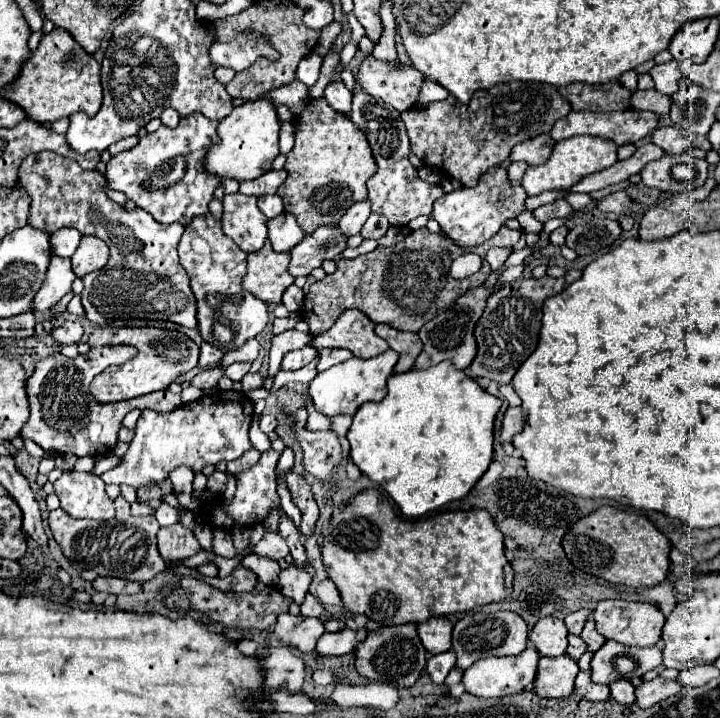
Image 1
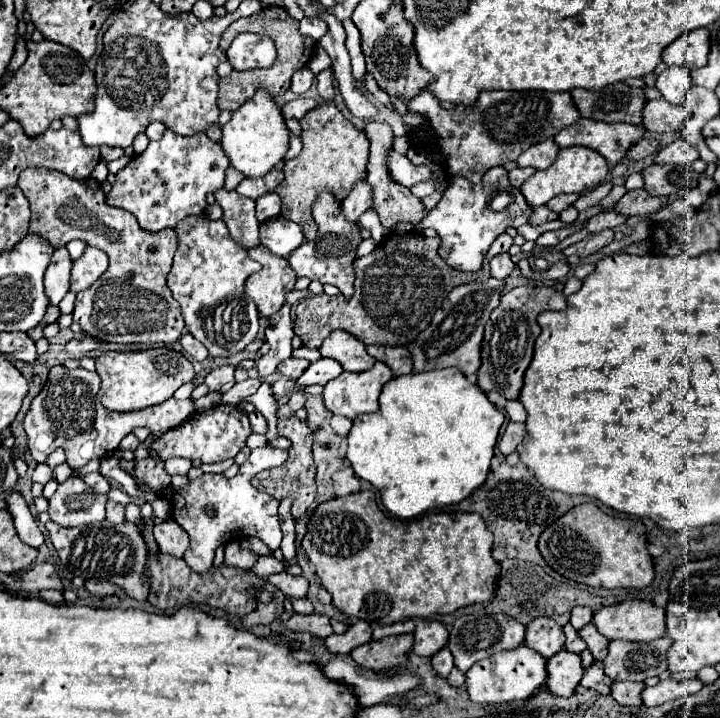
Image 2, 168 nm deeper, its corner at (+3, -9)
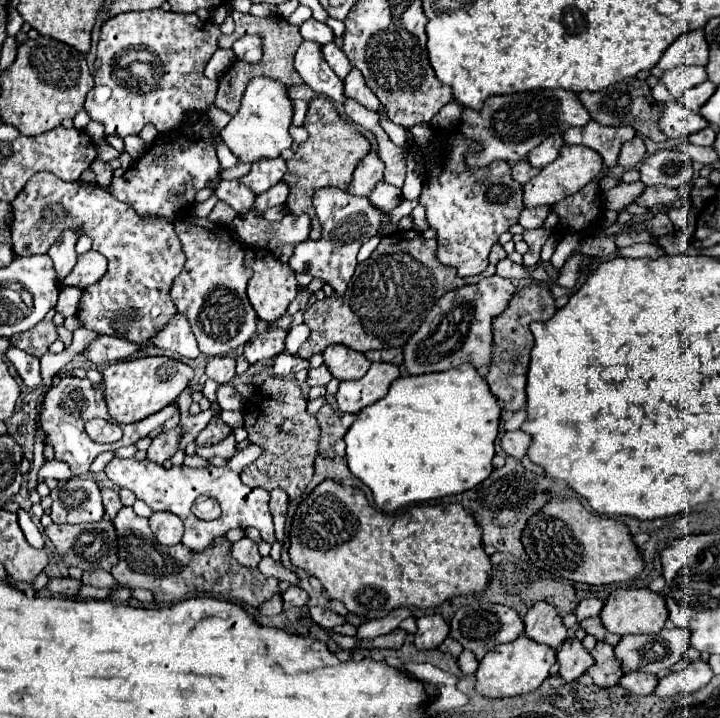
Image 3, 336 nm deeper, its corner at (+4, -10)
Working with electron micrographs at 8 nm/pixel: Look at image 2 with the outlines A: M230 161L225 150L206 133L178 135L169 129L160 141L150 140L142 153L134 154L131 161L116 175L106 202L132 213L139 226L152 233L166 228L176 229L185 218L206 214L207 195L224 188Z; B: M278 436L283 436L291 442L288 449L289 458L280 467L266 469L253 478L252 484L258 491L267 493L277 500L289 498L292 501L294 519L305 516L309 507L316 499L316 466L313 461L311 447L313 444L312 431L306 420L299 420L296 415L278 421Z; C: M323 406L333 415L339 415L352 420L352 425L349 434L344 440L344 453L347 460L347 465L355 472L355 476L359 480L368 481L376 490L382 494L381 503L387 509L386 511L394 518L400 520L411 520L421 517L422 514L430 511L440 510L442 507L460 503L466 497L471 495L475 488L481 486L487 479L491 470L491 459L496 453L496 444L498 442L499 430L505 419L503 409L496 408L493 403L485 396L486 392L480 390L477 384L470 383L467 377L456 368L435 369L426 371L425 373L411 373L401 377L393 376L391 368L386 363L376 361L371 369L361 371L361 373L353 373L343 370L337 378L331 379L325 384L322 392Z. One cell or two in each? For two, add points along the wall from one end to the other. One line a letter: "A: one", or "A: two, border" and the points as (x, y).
A: one
B: one
C: two, border (393, 378), (380, 389), (378, 408), (374, 412), (359, 414), (352, 420)

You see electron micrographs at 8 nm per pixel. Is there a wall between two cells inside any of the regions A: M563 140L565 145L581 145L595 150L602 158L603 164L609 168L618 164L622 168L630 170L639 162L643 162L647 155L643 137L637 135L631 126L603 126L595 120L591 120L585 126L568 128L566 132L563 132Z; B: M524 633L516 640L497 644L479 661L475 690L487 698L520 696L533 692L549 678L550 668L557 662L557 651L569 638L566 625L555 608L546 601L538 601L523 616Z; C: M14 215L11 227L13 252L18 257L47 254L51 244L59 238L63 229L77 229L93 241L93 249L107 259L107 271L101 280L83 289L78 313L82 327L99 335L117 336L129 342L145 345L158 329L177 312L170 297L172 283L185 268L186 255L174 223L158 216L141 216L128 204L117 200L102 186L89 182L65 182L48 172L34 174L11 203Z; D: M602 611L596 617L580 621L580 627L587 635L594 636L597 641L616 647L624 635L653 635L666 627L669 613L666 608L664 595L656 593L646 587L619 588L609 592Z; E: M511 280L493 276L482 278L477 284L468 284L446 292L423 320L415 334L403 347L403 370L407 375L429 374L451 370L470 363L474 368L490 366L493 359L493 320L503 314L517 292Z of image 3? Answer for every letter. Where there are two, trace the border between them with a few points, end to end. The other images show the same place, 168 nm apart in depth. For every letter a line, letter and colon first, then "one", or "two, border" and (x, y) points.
A: two, border (636, 135), (628, 139), (621, 146), (617, 156), (617, 163)
B: two, border (523, 633), (535, 641), (553, 647), (556, 651)
C: one
D: two, border (599, 614), (601, 622), (620, 637)
E: one

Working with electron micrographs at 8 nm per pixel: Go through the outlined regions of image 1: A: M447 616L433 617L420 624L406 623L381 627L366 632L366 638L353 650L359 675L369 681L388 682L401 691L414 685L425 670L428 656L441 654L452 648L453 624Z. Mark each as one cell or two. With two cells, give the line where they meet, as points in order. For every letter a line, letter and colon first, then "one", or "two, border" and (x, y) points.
A: two, border (417, 625), (418, 637), (428, 655)

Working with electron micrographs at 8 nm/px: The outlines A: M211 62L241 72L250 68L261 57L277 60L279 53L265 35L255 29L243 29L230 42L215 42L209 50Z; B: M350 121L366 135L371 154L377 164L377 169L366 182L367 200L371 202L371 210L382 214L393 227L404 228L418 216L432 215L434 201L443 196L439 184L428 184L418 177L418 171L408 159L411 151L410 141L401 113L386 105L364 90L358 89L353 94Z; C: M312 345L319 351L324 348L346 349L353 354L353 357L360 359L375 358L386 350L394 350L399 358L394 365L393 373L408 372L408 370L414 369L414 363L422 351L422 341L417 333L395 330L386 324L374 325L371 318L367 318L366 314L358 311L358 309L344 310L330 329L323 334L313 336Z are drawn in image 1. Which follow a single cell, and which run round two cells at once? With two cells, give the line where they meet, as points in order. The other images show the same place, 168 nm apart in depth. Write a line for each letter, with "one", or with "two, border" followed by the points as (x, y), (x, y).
A: one
B: one
C: two, border (375, 325), (374, 331), (389, 348)

